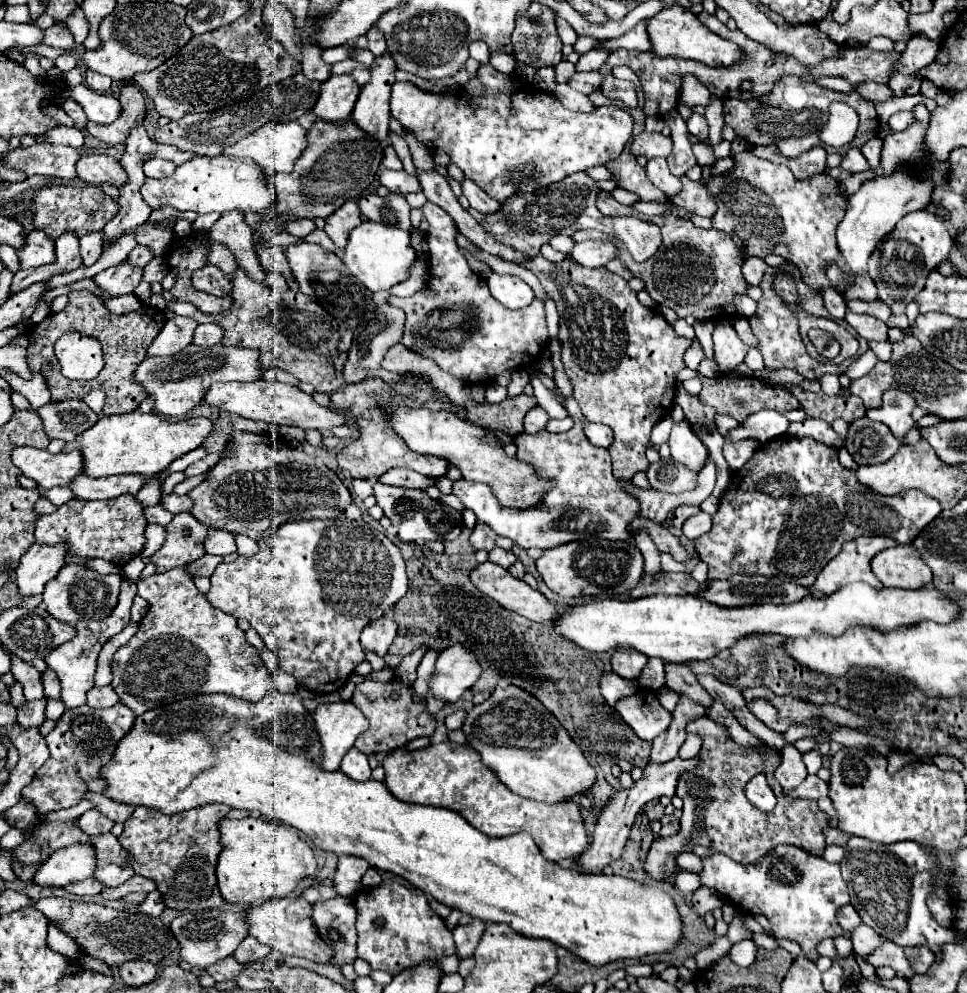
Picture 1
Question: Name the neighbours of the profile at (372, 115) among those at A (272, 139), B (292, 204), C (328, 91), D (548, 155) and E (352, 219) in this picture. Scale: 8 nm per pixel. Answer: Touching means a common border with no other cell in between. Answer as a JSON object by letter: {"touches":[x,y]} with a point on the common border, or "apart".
{"A":"apart","B":{"touches":[365,132]},"C":{"touches":[355,102]},"D":{"touches":[390,100]},"E":"apart"}

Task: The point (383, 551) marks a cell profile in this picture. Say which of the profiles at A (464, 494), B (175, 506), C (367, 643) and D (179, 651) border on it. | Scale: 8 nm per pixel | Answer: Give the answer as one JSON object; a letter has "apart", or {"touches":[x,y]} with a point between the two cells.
{"A":"apart","B":"apart","C":{"touches":[367,625]},"D":{"touches":[219,609]}}

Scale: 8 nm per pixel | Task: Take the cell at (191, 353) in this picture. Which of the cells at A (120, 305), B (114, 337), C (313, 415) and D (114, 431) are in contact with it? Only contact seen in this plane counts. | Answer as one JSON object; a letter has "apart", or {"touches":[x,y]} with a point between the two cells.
{"A":"apart","B":{"touches":[135,380]},"C":{"touches":[228,381]},"D":{"touches":[164,416]}}

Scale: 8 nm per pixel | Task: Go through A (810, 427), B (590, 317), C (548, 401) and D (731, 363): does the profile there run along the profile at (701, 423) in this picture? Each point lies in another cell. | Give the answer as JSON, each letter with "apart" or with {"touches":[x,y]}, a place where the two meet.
{"A":"apart","B":{"touches":[675,392]},"C":"apart","D":"apart"}

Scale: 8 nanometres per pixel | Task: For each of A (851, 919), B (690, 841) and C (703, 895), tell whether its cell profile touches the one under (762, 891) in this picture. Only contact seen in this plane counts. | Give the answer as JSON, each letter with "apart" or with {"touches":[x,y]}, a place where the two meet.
{"A":{"touches":[839,922]},"B":{"touches":[764,853]},"C":{"touches":[715,891]}}

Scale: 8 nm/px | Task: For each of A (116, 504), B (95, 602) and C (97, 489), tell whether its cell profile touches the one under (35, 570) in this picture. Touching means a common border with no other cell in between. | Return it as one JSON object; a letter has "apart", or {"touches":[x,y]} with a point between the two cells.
{"A":{"touches":[54,545]},"B":{"touches":[50,579]},"C":"apart"}

